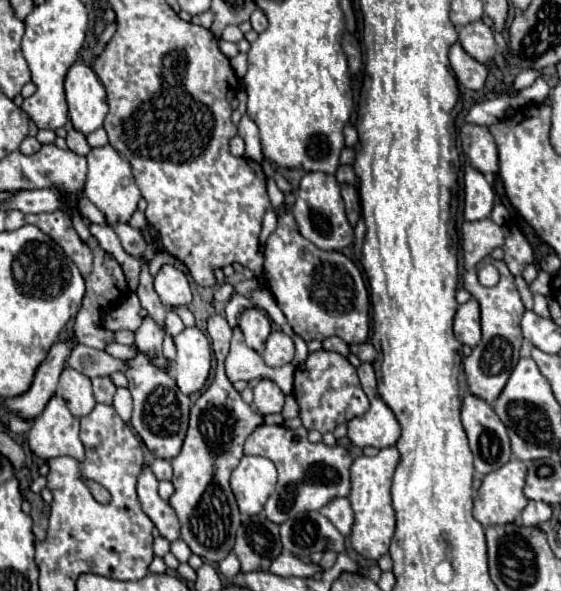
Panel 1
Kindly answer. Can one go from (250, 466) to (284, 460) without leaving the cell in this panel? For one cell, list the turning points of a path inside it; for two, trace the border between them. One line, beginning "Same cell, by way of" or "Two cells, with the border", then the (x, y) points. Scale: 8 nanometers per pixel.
Two cells, with the border (244, 455), (266, 457), (275, 464), (275, 467), (278, 471), (278, 481), (274, 493), (269, 497), (269, 499), (267, 499), (263, 513)

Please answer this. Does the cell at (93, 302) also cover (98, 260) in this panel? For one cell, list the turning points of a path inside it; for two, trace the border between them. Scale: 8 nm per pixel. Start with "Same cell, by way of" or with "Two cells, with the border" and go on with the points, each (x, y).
Same cell, by way of (102, 287)

